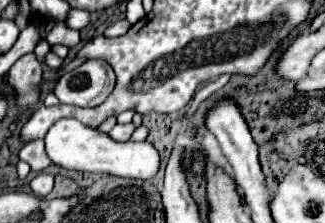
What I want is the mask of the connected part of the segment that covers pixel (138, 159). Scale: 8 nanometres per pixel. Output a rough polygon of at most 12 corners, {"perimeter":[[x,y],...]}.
{"perimeter":[[79,120],[43,138],[53,164],[149,180],[159,154],[149,142],[113,142]]}

